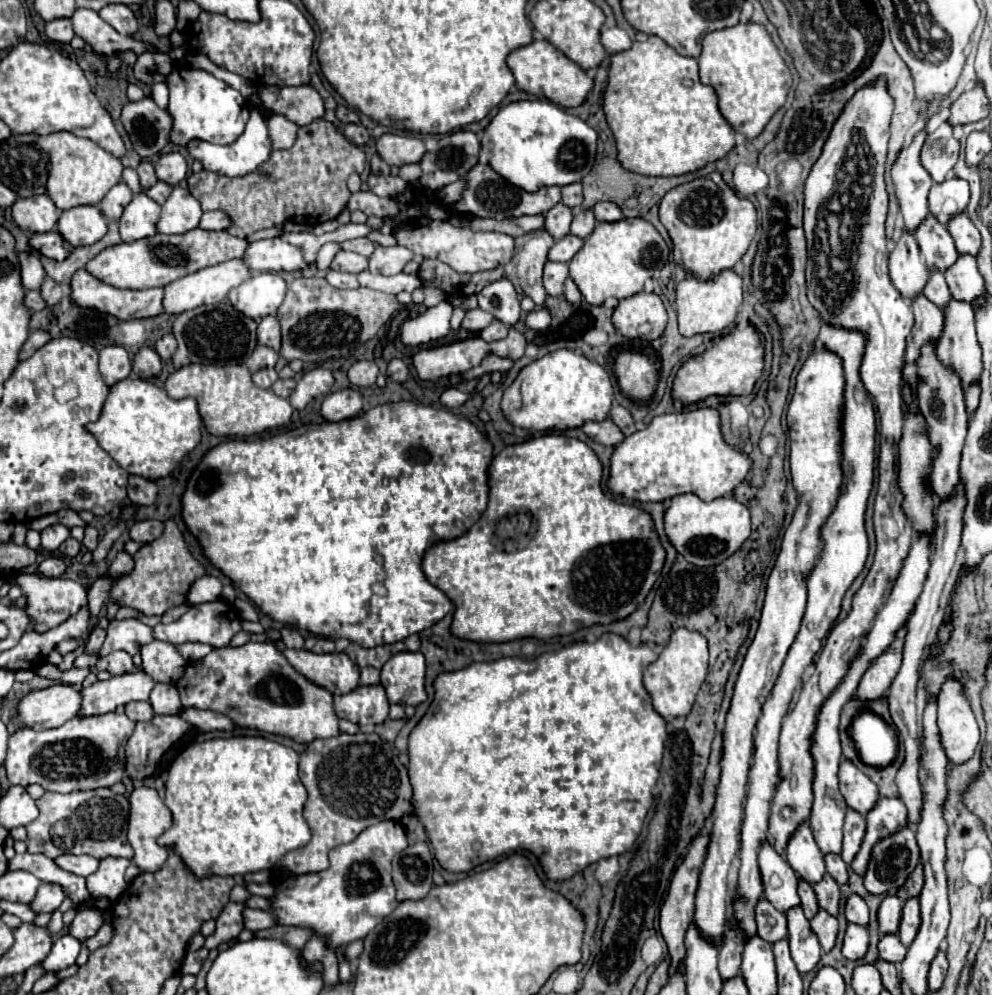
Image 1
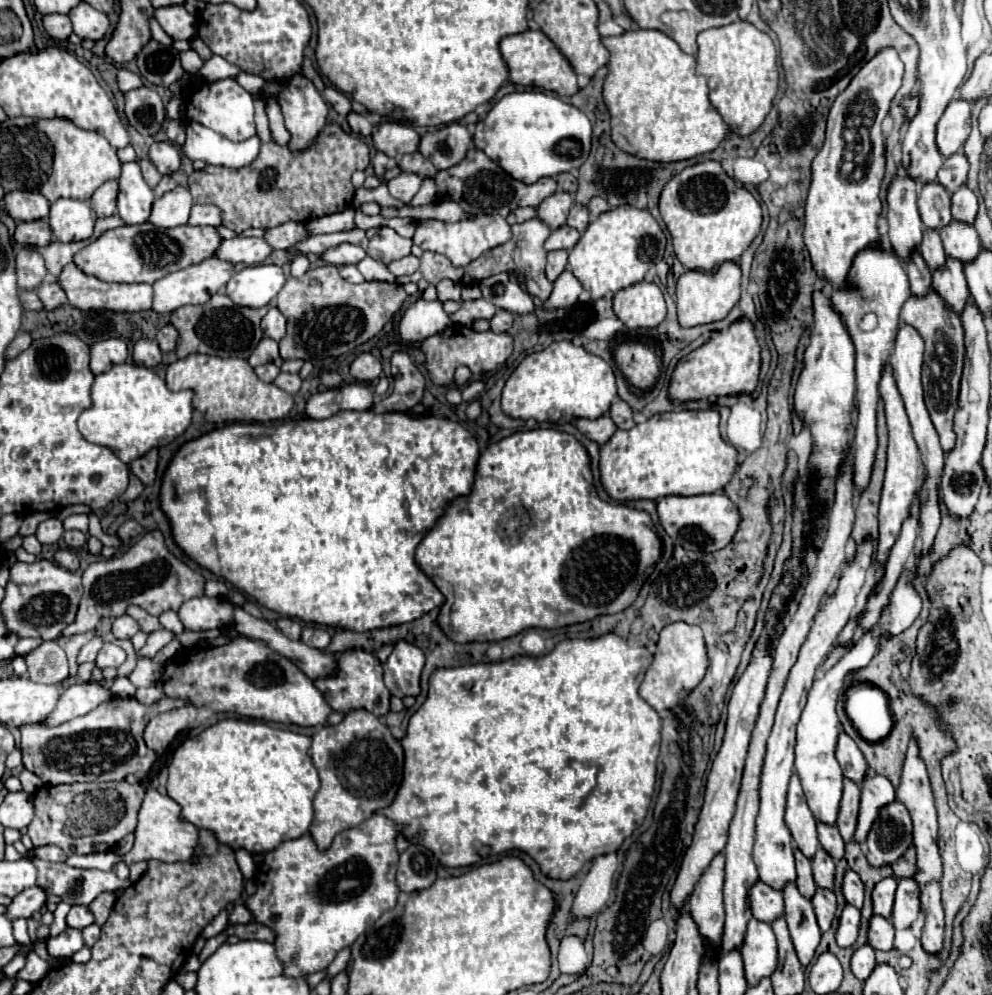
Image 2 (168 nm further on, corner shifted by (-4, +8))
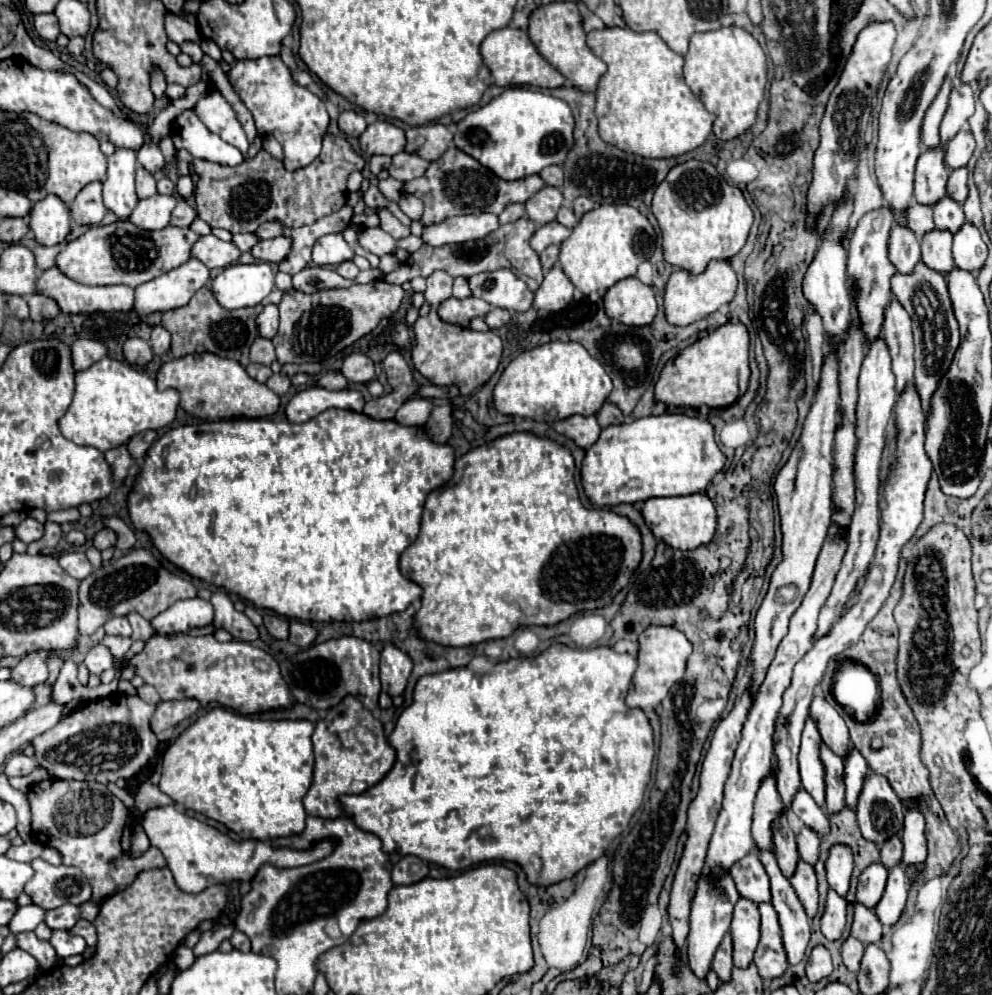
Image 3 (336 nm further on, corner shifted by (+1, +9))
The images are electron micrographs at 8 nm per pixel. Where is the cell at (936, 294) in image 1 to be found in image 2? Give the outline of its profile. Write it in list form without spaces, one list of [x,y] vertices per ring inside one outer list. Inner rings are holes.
[[[924,229],[920,251],[922,251],[922,255],[932,271],[942,267],[946,261],[946,253],[942,249],[942,239],[940,239],[940,233],[936,229]]]

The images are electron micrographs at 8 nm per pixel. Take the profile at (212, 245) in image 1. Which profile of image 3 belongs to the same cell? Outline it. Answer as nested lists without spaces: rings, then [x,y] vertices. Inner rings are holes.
[[[117,220],[109,226],[91,226],[83,236],[67,242],[65,250],[57,256],[57,268],[87,286],[127,284],[137,288],[139,284],[185,264],[199,238],[201,236],[191,228],[167,226],[161,230],[143,230],[129,220]]]

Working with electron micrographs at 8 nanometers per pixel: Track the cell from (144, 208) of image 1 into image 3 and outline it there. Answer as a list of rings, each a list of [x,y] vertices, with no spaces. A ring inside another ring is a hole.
[[[121,148],[107,158],[107,164],[109,168],[103,182],[103,202],[121,220],[127,220],[139,202],[135,192],[137,152]]]

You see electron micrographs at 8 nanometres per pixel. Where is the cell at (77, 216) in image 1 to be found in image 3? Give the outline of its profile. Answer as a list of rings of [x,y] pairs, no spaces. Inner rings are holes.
[[[49,194],[33,206],[29,226],[41,246],[55,246],[71,234],[71,210],[59,196]]]

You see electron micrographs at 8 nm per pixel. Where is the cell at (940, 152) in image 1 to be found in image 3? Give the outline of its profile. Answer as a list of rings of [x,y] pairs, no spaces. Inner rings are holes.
[[[955,84],[949,96],[949,106],[941,122],[941,144],[945,146],[959,130],[965,128],[967,120],[973,116],[975,102],[969,84]]]

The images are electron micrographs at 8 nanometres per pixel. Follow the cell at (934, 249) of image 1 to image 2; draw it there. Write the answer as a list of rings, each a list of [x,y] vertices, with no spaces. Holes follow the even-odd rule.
[[[938,181],[924,183],[918,193],[918,211],[922,223],[930,229],[942,229],[952,221],[950,217],[950,191]]]

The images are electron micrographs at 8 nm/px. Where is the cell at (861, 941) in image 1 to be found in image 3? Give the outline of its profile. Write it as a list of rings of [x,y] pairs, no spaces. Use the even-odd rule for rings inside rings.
[[[829,890],[825,914],[821,918],[821,932],[827,940],[839,940],[845,932],[847,924],[847,902],[845,898],[837,896],[837,892]]]

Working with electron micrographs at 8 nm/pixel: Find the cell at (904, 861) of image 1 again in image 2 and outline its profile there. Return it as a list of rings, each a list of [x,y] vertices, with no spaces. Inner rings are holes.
[[[900,801],[884,805],[866,837],[866,857],[870,865],[890,865],[912,845],[912,821]]]

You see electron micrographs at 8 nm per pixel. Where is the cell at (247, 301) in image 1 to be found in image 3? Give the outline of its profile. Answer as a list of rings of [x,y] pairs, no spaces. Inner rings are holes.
[[[267,262],[231,264],[213,280],[213,296],[223,308],[257,306],[275,288],[275,272]]]

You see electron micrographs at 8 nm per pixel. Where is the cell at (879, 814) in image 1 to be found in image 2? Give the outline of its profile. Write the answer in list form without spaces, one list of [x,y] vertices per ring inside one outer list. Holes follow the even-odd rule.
[[[868,771],[860,783],[860,811],[858,811],[858,825],[854,833],[854,839],[858,843],[866,841],[866,835],[876,815],[880,813],[880,807],[892,803],[894,799],[896,799],[896,791],[890,785],[890,781],[886,781],[886,777],[878,773]]]

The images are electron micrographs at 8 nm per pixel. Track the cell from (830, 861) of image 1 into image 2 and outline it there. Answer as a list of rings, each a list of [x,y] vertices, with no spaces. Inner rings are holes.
[[[822,821],[816,823],[816,831],[818,831],[818,841],[824,847],[826,853],[832,855],[832,859],[842,859],[844,857],[844,841],[838,833],[836,825],[826,825]]]

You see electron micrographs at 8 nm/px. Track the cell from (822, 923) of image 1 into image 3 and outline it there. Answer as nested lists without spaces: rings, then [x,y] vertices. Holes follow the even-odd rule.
[[[799,862],[797,866],[797,872],[793,874],[793,880],[791,880],[805,912],[809,918],[815,918],[817,916],[817,910],[819,910],[819,890],[817,890],[817,878],[815,878],[815,870],[809,868],[809,864],[805,862]]]

